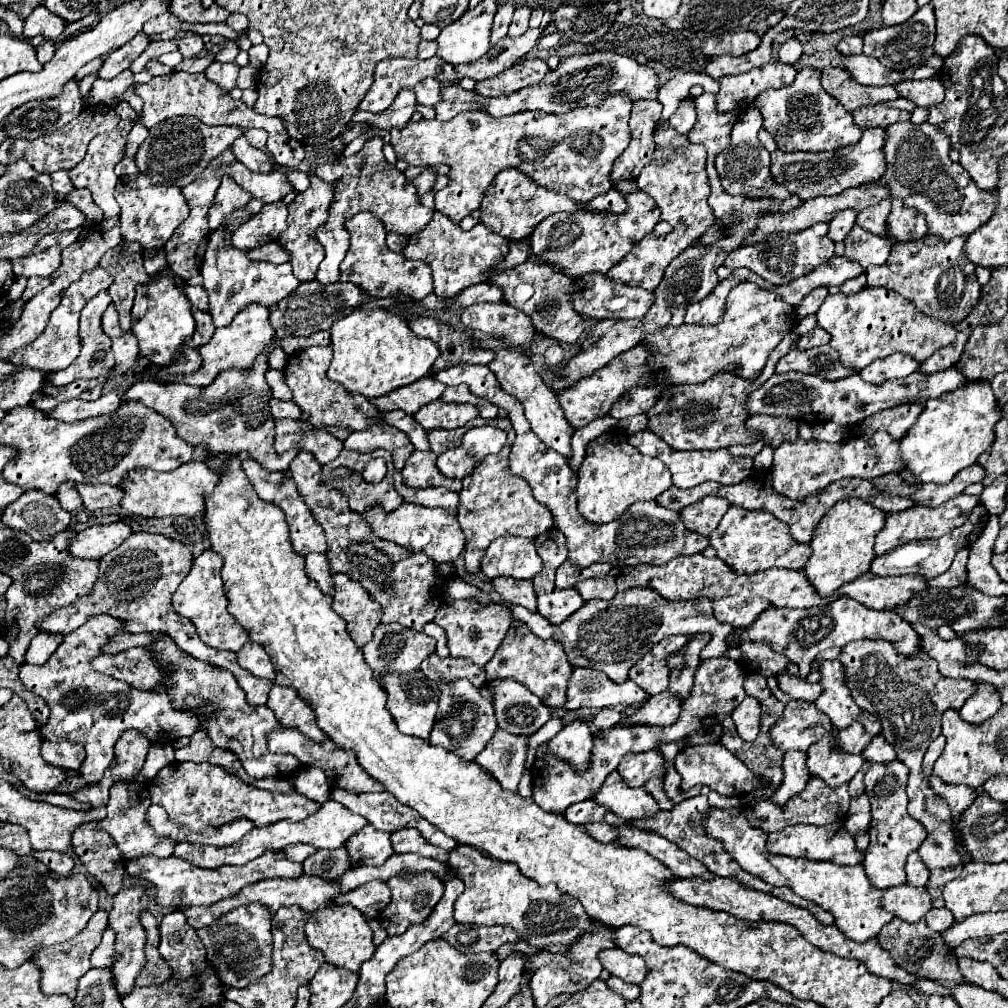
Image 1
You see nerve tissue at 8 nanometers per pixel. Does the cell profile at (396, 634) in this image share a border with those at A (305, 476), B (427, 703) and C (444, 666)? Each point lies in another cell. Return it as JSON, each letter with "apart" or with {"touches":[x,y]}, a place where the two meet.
{"A":{"touches":[402,625]},"B":{"touches":[398,674]},"C":{"touches":[425,658]}}

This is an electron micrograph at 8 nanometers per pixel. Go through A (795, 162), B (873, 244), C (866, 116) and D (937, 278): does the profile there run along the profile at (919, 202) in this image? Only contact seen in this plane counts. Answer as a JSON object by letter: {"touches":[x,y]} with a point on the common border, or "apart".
{"A":{"touches":[884,157]},"B":"apart","C":{"touches":[898,122]},"D":{"touches":[945,240]}}

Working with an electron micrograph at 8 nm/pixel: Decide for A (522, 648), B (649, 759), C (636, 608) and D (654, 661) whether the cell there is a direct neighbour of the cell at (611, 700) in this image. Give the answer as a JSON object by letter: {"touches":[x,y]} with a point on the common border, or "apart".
{"A":{"touches":[567,686]},"B":"apart","C":{"touches":[601,672]},"D":{"touches":[639,686]}}

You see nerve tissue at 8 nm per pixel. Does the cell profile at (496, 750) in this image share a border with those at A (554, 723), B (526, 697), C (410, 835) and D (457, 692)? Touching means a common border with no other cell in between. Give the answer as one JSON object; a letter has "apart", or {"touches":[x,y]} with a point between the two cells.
{"A":{"touches":[527,752]},"B":{"touches":[512,733]},"C":"apart","D":{"touches":[486,744]}}

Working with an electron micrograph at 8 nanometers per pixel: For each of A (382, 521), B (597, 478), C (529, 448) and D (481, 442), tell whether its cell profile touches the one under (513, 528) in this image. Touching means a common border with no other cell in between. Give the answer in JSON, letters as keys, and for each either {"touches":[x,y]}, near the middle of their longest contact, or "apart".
{"A":{"touches":[462,531]},"B":"apart","C":{"touches":[523,478]},"D":{"touches":[504,443]}}

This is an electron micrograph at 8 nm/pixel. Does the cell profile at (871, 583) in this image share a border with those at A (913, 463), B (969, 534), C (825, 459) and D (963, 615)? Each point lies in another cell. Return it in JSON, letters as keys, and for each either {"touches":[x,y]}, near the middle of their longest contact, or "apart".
{"A":"apart","B":{"touches":[898,575]},"C":"apart","D":{"touches":[910,598]}}

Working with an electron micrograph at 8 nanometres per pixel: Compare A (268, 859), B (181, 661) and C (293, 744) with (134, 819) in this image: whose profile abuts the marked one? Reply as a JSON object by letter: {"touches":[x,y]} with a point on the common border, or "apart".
{"A":{"touches":[149,857]},"B":"apart","C":"apart"}

